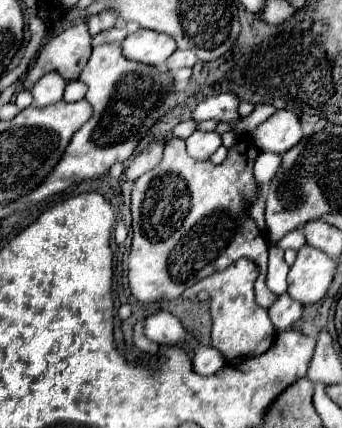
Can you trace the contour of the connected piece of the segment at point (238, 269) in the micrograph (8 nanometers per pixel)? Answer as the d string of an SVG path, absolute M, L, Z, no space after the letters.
M237 260L223 272L215 272L203 278L199 284L193 286L195 292L205 290L211 296L211 318L213 318L213 332L211 332L211 346L217 348L227 362L241 362L251 356L263 354L273 344L277 330L267 316L267 310L261 308L253 298L253 282L259 270L251 260Z

